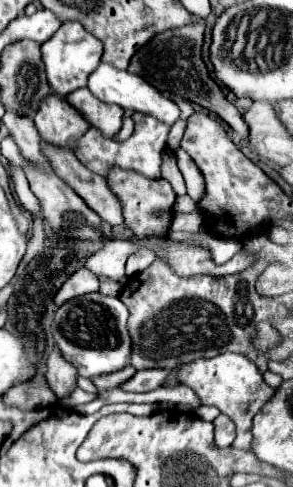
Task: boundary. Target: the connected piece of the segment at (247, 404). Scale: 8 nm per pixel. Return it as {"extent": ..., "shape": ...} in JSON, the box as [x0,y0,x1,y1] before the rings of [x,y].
{"extent":[178,353,274,449],"shape":[[[224,353],[212,359],[192,361],[180,367],[178,379],[180,383],[186,383],[196,391],[202,405],[218,407],[224,415],[228,415],[236,423],[236,441],[232,443],[236,449],[250,449],[252,419],[274,397],[274,389],[264,383],[262,373],[248,357],[238,353]]]}

